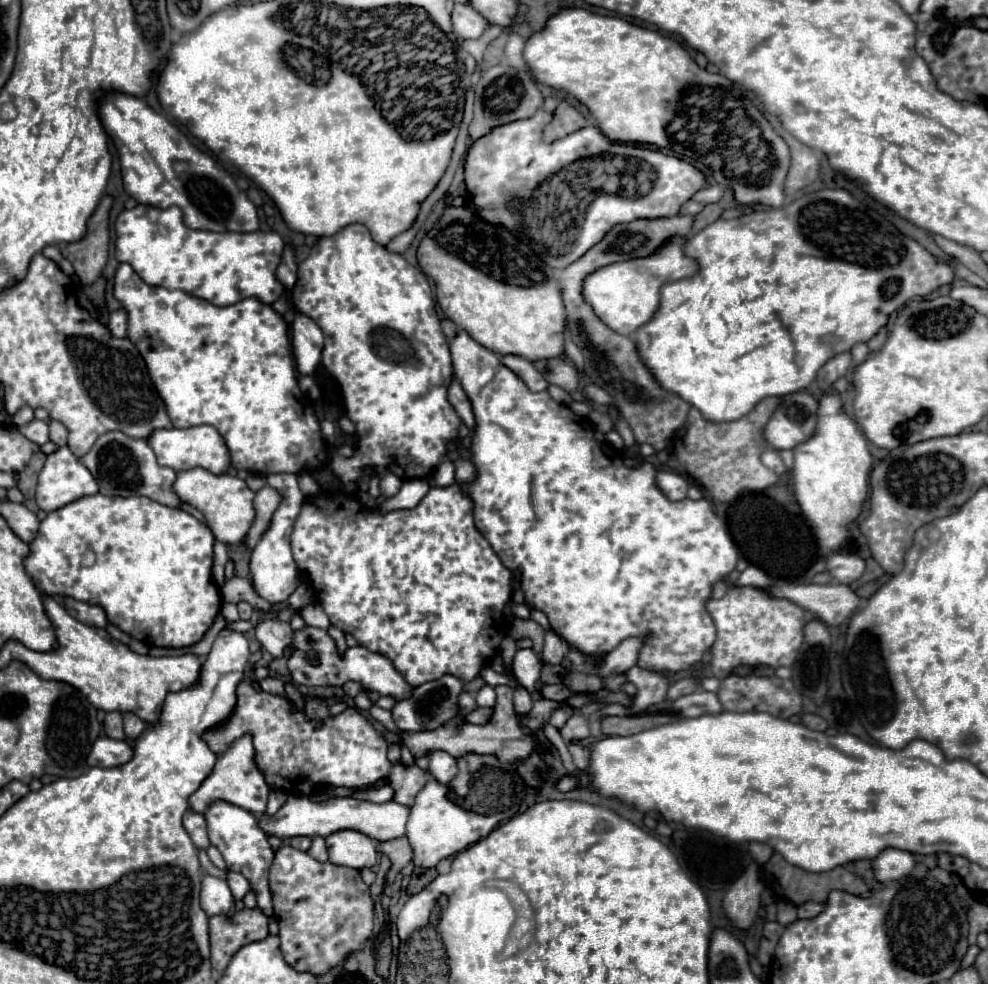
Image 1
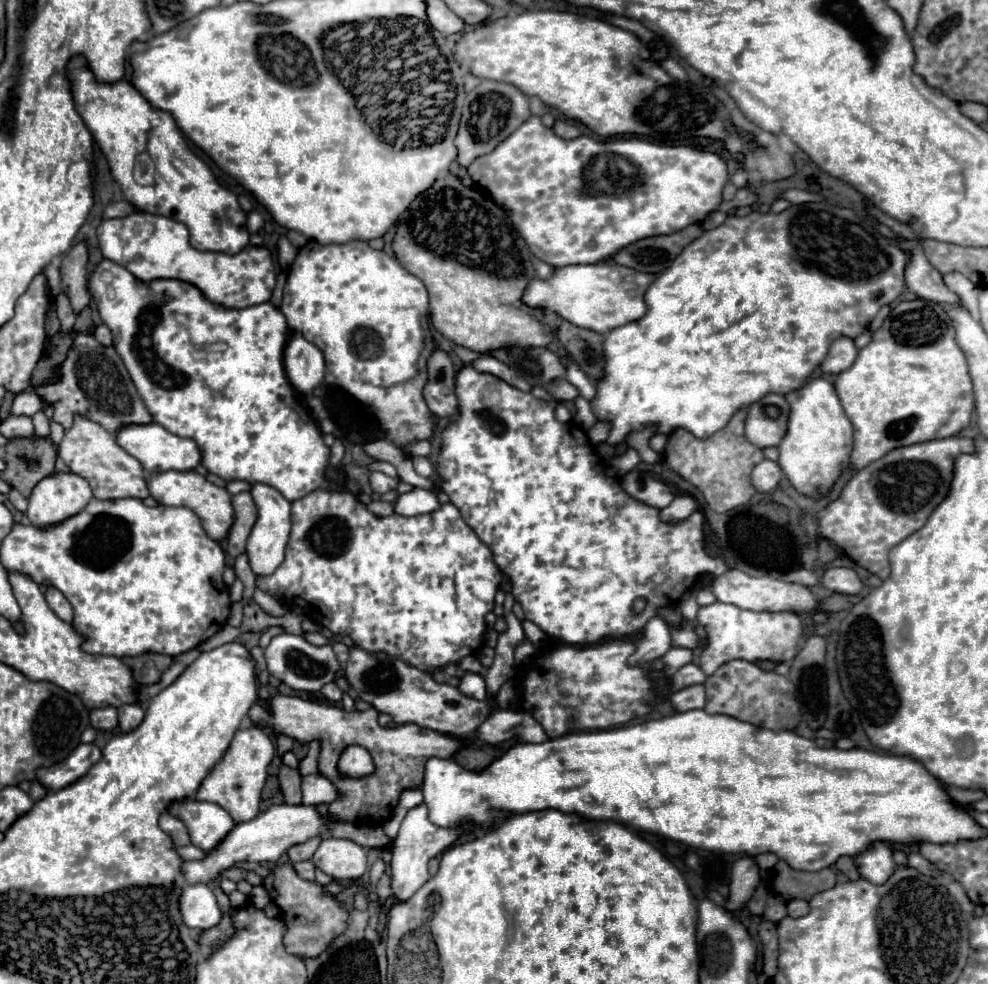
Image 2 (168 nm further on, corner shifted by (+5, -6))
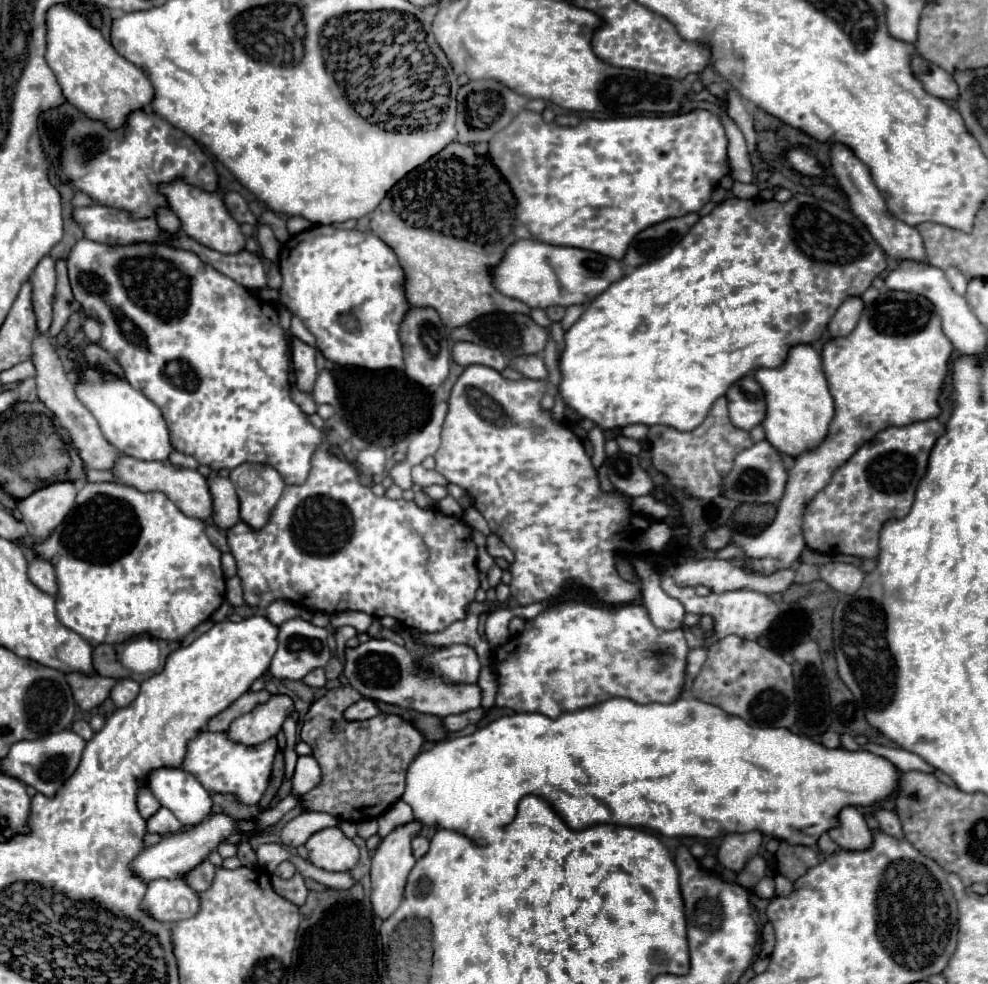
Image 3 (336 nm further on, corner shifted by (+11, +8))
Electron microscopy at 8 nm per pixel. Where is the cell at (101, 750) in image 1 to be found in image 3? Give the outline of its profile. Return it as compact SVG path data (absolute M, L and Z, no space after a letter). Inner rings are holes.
M71 730L47 734L45 738L39 740L23 740L13 744L7 756L1 758L1 774L17 778L19 782L33 786L37 792L45 794L47 798L53 798L57 790L63 786L63 780L67 780L77 770L83 748L85 748L85 740Z

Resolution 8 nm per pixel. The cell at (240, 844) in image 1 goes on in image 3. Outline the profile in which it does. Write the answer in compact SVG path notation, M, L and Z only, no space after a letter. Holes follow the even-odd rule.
M157 768L147 774L147 786L183 826L199 824L211 812L211 796L183 768Z

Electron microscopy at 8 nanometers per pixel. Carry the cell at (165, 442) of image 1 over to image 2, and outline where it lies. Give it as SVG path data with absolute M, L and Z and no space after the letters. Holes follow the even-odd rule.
M145 424L145 426L133 426L133 428L123 428L117 434L117 442L121 448L125 448L131 456L141 460L141 466L149 474L159 474L167 470L193 470L201 464L201 450L191 438L181 438L171 432L167 432L159 424Z

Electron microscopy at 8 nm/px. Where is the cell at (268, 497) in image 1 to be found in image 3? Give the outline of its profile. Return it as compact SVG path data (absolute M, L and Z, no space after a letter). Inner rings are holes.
M221 476L207 478L207 484L213 498L211 518L219 528L227 530L239 520L239 498L235 486L229 478L221 478Z

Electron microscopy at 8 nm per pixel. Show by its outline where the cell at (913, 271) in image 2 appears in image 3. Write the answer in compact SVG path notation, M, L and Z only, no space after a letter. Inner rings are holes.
M833 144L831 146L831 172L837 178L837 182L843 188L843 192L847 194L847 200L849 200L849 206L851 206L853 214L867 226L871 236L877 240L877 244L891 258L895 258L895 260L899 260L899 258L925 258L921 234L913 226L909 226L905 222L899 222L893 214L889 214L889 210L887 210L885 202L883 202L883 196L879 194L877 186L871 180L869 168L845 144Z

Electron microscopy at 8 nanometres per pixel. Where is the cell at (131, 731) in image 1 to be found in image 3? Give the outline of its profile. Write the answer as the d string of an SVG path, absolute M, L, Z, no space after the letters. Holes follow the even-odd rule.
M121 678L111 690L111 700L115 702L117 708L123 708L135 700L135 694L139 694L139 684L131 678Z

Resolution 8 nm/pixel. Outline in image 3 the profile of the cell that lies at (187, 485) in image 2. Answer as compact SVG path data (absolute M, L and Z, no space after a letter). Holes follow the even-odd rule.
M119 456L111 468L113 480L141 492L163 492L185 516L207 520L211 516L211 494L207 490L207 478L197 470L173 466L169 462L143 462L131 456Z

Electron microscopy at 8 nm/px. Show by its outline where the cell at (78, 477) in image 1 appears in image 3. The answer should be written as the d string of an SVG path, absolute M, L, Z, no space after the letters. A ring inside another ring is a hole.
M55 482L17 502L23 524L35 542L43 542L55 532L75 504L75 494L77 486L73 482Z

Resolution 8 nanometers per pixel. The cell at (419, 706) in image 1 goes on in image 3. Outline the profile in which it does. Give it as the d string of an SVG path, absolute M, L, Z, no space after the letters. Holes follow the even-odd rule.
M361 698L359 702L355 702L353 706L349 706L345 712L343 712L343 718L345 720L367 720L367 718L373 718L377 714L377 706L373 700L367 700L367 698Z

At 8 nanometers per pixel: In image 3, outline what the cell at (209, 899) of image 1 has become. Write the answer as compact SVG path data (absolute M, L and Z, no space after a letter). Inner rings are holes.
M155 880L147 884L147 892L141 900L141 908L159 922L177 922L197 914L197 892L187 886L185 880Z

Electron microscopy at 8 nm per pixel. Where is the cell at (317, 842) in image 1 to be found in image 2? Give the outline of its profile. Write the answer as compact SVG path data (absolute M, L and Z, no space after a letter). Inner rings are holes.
M313 860L297 862L297 864L295 864L295 870L297 870L297 874L299 874L301 878L305 878L305 880L313 880L313 878L315 878L315 864L313 864Z

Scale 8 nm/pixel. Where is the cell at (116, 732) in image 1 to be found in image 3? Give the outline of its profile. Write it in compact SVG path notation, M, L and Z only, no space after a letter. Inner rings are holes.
M69 672L65 674L67 684L71 686L73 698L83 710L91 710L99 706L111 692L111 686L115 686L113 678L103 678L97 674L81 674L81 672Z

